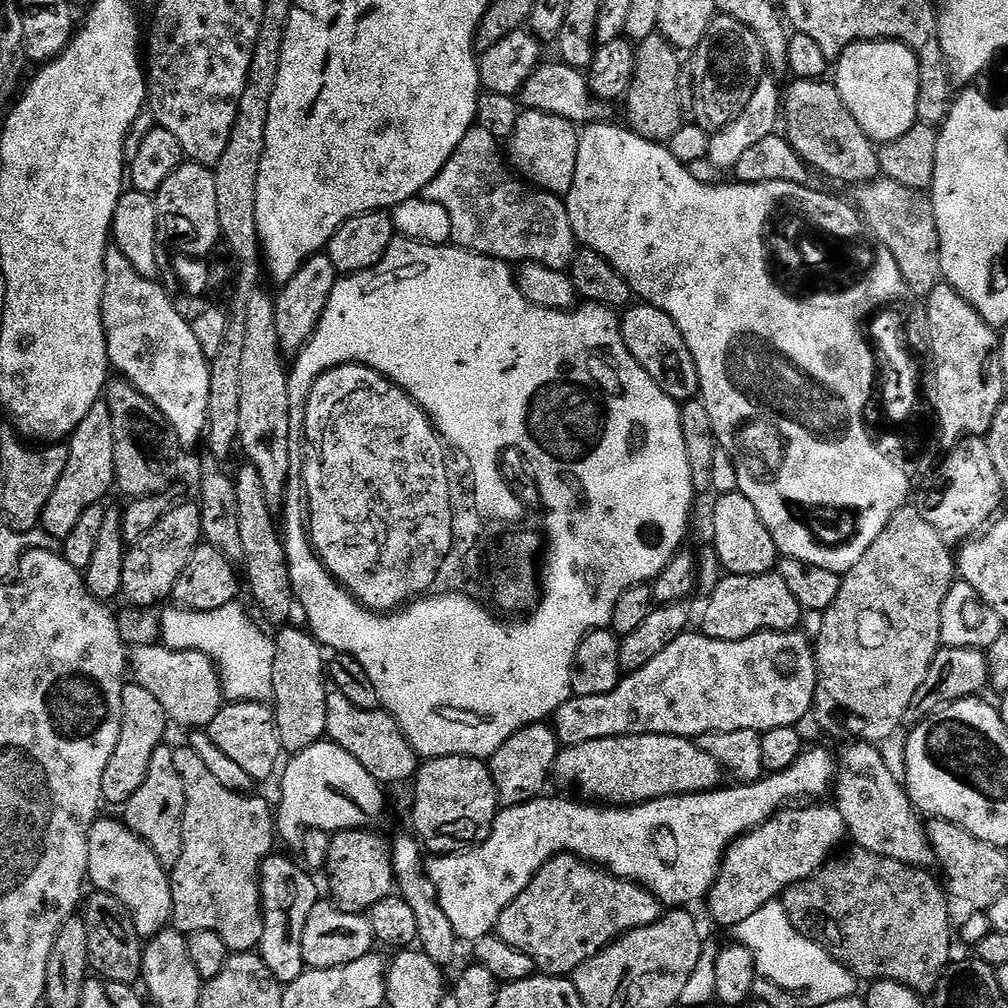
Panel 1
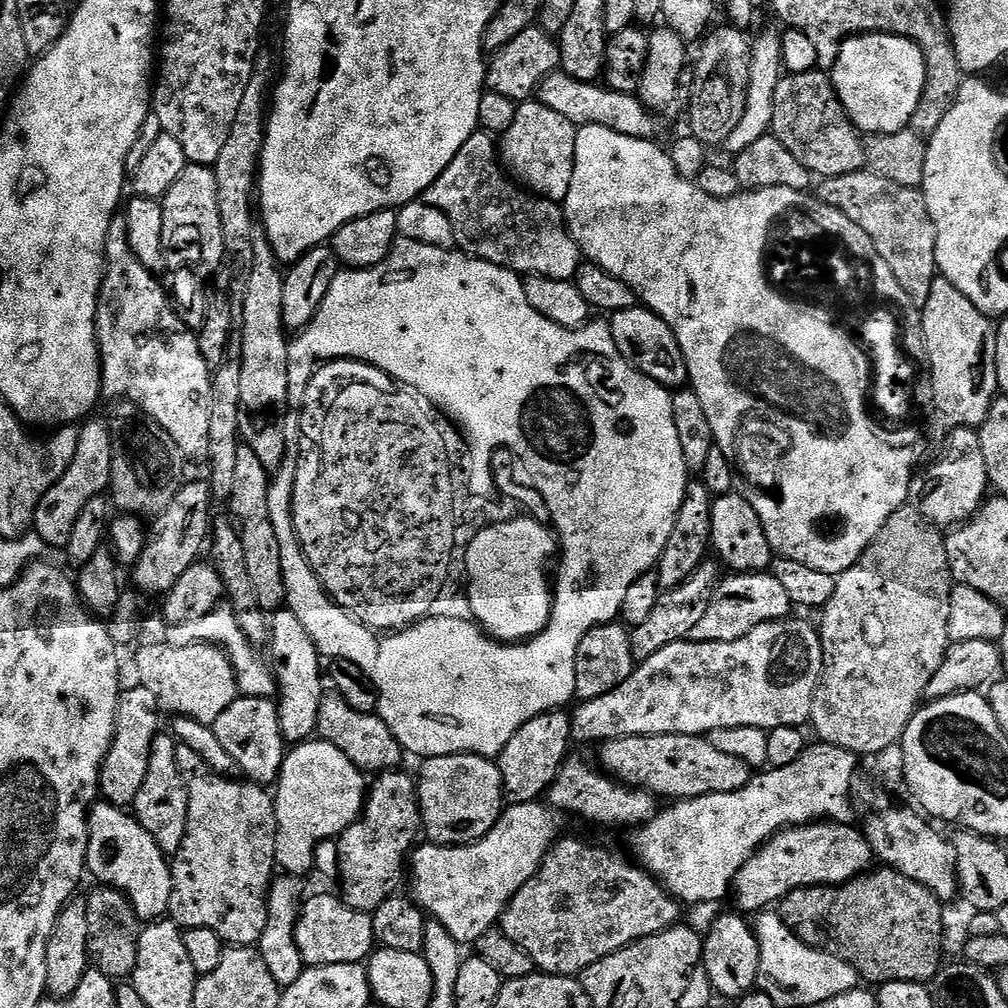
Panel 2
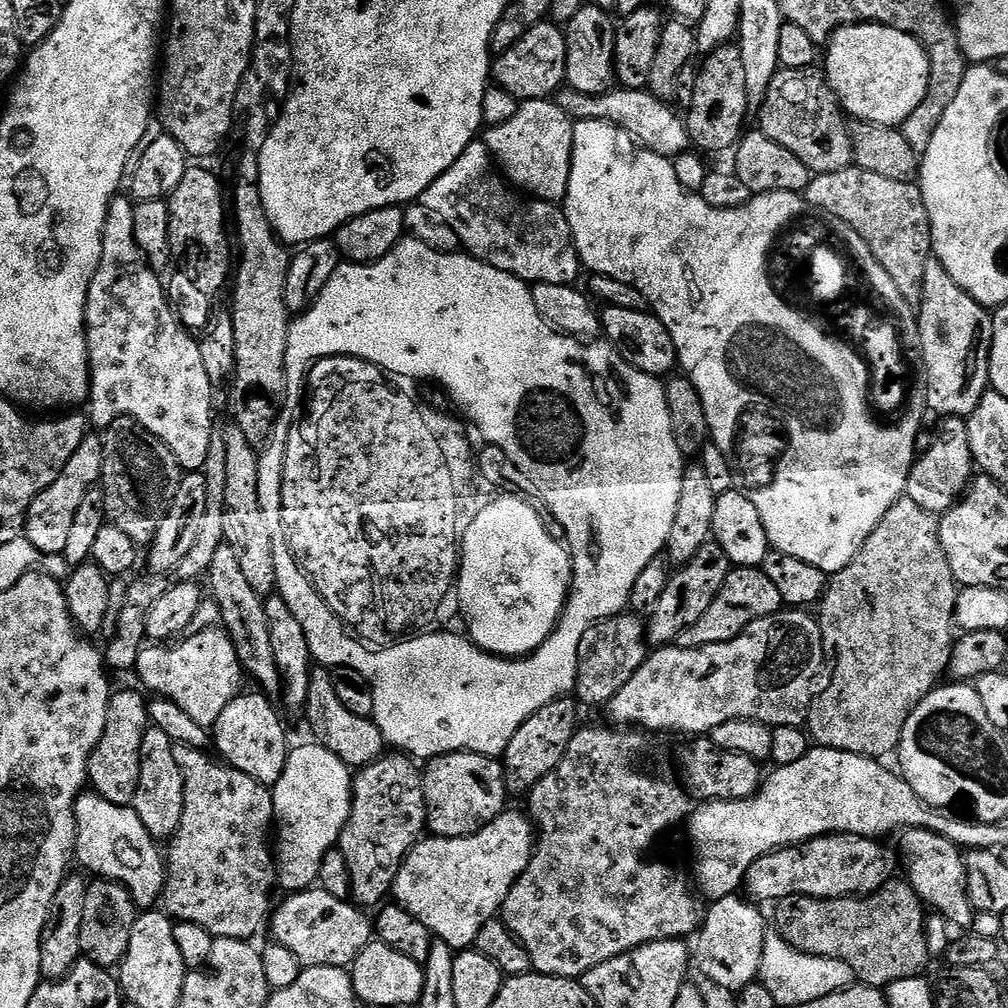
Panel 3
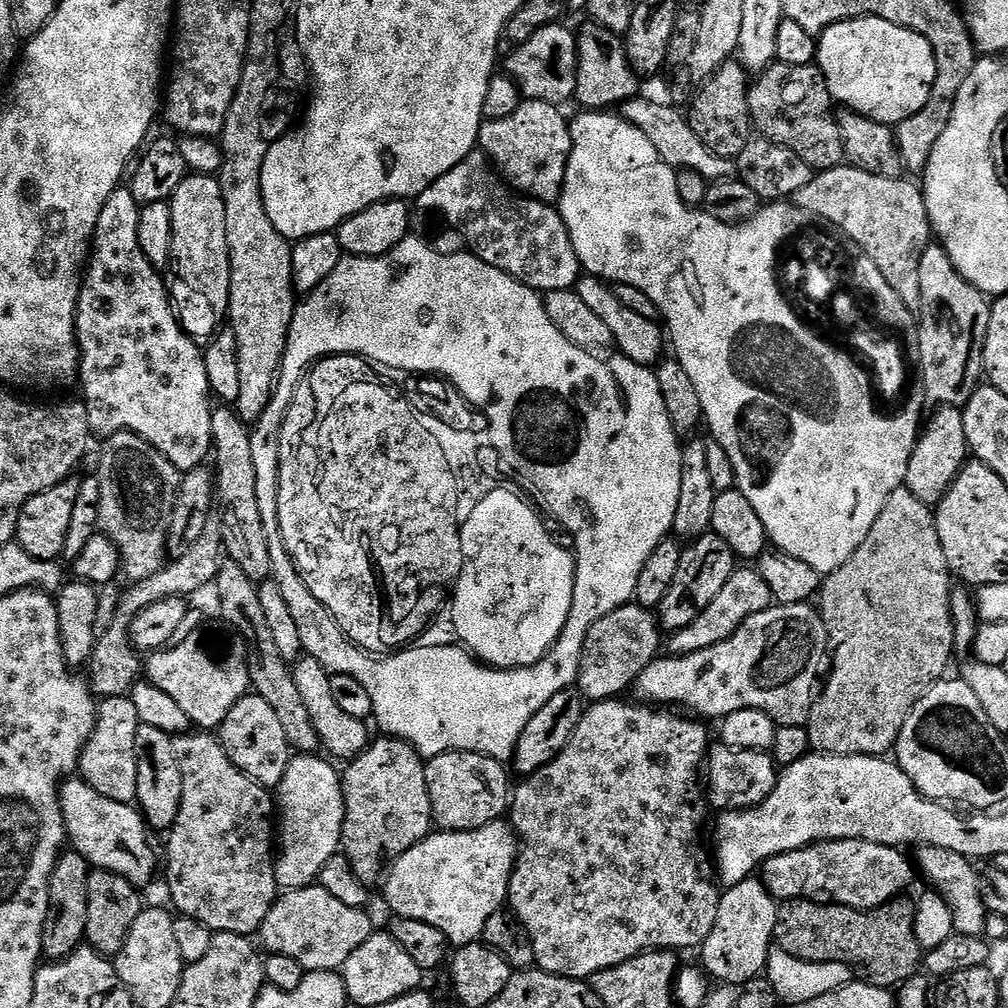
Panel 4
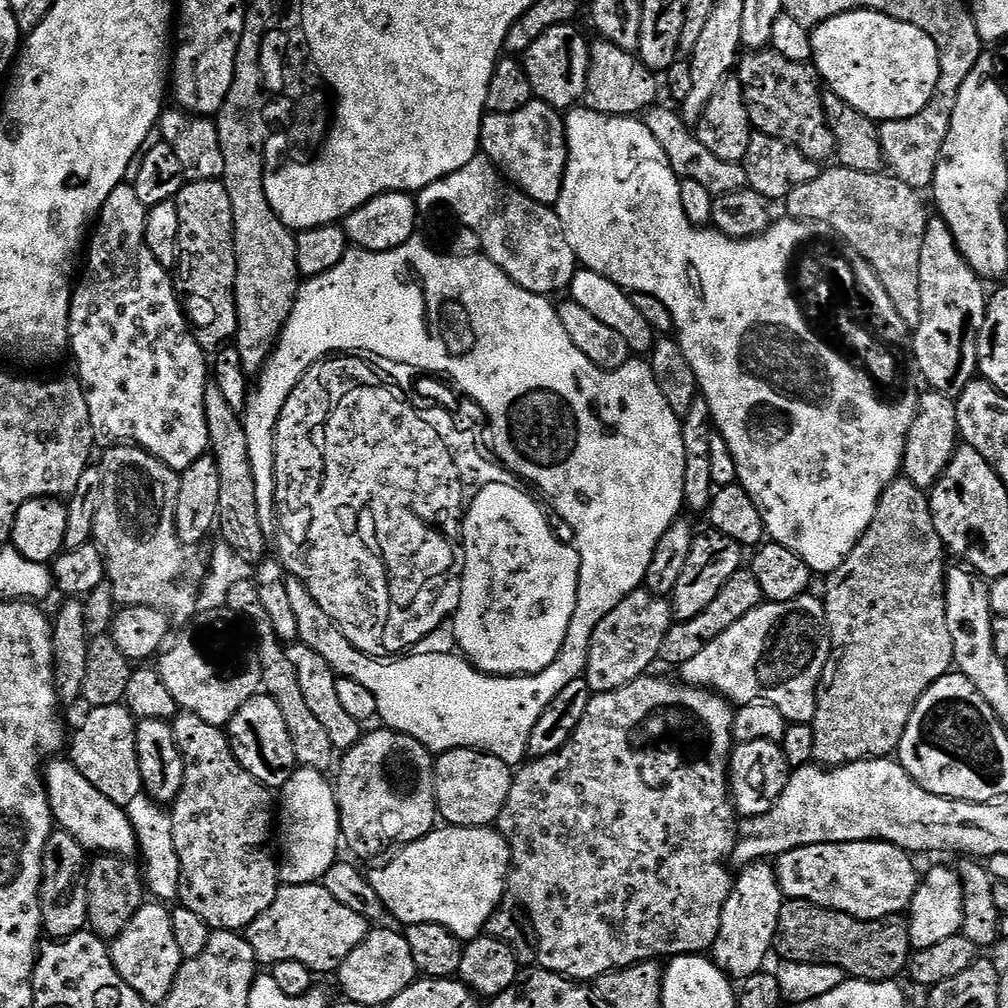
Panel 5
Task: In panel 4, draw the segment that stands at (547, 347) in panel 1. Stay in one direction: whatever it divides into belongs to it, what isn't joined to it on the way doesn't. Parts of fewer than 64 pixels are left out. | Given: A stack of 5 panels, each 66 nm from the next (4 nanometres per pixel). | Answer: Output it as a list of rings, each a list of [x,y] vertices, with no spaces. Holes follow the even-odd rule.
[[[416,234],[409,235],[394,250],[390,250],[385,256],[349,256],[345,255],[334,266],[334,274],[322,282],[313,292],[305,295],[297,303],[296,313],[290,326],[290,334],[286,342],[284,351],[284,361],[280,367],[280,375],[276,381],[276,392],[272,395],[272,400],[266,406],[262,418],[257,420],[251,429],[252,441],[250,450],[254,450],[254,474],[258,474],[258,510],[262,514],[262,526],[266,526],[266,542],[270,545],[270,562],[272,563],[271,579],[282,590],[282,598],[286,601],[286,607],[290,609],[290,614],[294,614],[294,626],[298,626],[300,631],[300,647],[307,655],[318,658],[322,666],[329,674],[346,674],[358,678],[362,686],[366,686],[366,691],[370,693],[372,699],[372,716],[376,724],[381,728],[383,735],[388,738],[405,740],[407,744],[416,747],[417,752],[425,758],[431,758],[438,754],[447,752],[477,752],[483,756],[489,756],[501,762],[511,761],[518,738],[522,730],[526,730],[526,722],[554,698],[562,690],[573,687],[578,678],[578,670],[582,662],[582,646],[586,646],[586,634],[590,634],[590,626],[598,622],[598,618],[606,618],[614,610],[618,610],[623,604],[629,603],[636,595],[636,583],[638,574],[642,574],[642,566],[646,566],[646,558],[654,554],[654,546],[658,546],[661,540],[665,539],[672,532],[674,522],[674,510],[678,510],[678,490],[682,490],[682,440],[677,436],[674,426],[670,422],[670,414],[666,414],[666,402],[662,400],[662,390],[658,386],[658,378],[652,368],[644,368],[640,364],[630,362],[624,356],[613,355],[607,360],[599,360],[597,356],[586,354],[586,350],[578,350],[574,342],[570,342],[550,322],[550,314],[546,314],[541,293],[534,288],[527,288],[520,280],[515,280],[510,274],[482,262],[475,254],[467,251],[458,253],[456,256],[438,254],[431,243],[419,240]],[[364,352],[369,352],[371,360],[389,360],[393,366],[404,368],[423,368],[438,370],[440,374],[451,377],[453,385],[459,385],[459,389],[465,397],[472,396],[473,405],[482,403],[486,410],[486,416],[492,416],[492,428],[487,432],[489,437],[498,441],[499,449],[506,452],[508,458],[514,458],[517,466],[522,466],[525,474],[531,474],[532,480],[537,480],[544,484],[544,490],[548,495],[548,504],[560,512],[560,520],[564,520],[566,530],[570,540],[576,543],[574,555],[576,557],[576,581],[574,582],[574,602],[570,606],[570,618],[566,618],[566,626],[562,634],[556,640],[553,648],[547,649],[544,657],[534,666],[525,668],[489,668],[487,664],[476,659],[471,652],[463,648],[454,646],[430,646],[429,648],[418,648],[409,646],[402,652],[401,642],[393,642],[391,647],[369,648],[364,651],[349,640],[343,627],[338,620],[332,617],[331,611],[326,608],[310,592],[306,582],[299,576],[290,554],[287,552],[286,542],[283,541],[282,530],[279,528],[280,516],[278,512],[279,498],[279,442],[282,437],[283,423],[286,422],[287,411],[290,410],[291,403],[294,402],[295,392],[309,369],[317,361],[324,357],[343,356],[351,354],[361,356]]]

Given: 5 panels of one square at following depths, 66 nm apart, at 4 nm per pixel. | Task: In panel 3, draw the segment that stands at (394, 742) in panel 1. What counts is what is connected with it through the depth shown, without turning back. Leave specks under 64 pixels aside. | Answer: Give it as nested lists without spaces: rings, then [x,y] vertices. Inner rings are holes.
[[[323,666],[313,667],[310,674],[310,690],[308,701],[304,707],[308,714],[308,724],[320,744],[327,747],[338,756],[344,764],[352,770],[365,768],[375,760],[385,755],[386,745],[382,736],[382,730],[378,730],[375,720],[354,714],[342,706],[342,698],[334,690],[330,679],[329,669]]]

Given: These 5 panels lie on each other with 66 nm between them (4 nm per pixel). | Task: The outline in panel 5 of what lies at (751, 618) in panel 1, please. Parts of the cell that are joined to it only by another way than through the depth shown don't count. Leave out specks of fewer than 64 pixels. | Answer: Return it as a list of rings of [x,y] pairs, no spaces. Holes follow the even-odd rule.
[[[750,570],[734,573],[730,582],[726,582],[726,586],[722,586],[722,590],[718,590],[718,598],[714,598],[714,602],[710,602],[710,606],[706,606],[706,610],[702,610],[702,614],[698,614],[698,618],[673,623],[666,638],[662,638],[659,663],[679,666],[690,662],[690,658],[694,658],[694,654],[702,654],[704,645],[709,640],[718,638],[718,634],[722,634],[722,630],[730,630],[730,626],[734,626],[734,622],[738,622],[738,618],[746,618],[746,614],[750,614],[750,610],[760,607],[763,603],[765,603],[765,598],[762,594],[762,586],[758,586],[758,578],[754,578],[754,574]]]

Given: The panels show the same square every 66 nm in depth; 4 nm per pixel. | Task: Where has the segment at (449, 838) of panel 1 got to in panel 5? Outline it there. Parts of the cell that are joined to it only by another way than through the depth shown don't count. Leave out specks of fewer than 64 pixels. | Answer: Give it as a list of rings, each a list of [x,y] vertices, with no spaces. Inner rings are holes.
[[[455,748],[439,753],[434,763],[436,811],[445,825],[453,828],[486,828],[499,821],[514,775],[509,764],[475,748]]]

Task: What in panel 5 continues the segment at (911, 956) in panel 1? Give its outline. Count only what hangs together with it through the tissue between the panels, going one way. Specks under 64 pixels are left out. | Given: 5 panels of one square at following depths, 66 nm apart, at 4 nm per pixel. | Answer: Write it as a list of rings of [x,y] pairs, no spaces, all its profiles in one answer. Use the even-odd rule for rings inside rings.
[[[785,899],[782,910],[780,911],[780,917],[778,918],[778,930],[776,931],[776,942],[774,945],[775,955],[780,955],[781,961],[790,964],[821,964],[822,966],[838,966],[844,971],[845,977],[853,980],[891,980],[897,979],[896,975],[899,972],[903,973],[907,969],[909,959],[914,949],[911,944],[910,934],[908,933],[908,921],[900,916],[887,916],[884,920],[859,920],[854,918],[850,914],[845,912],[835,912],[832,908],[823,908],[817,904],[811,904],[805,900],[789,900]]]

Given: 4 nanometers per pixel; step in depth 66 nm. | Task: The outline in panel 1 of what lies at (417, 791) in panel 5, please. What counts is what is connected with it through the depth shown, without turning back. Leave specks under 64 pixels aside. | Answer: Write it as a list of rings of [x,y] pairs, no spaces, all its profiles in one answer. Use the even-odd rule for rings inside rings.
[[[367,827],[335,833],[330,842],[330,854],[328,855],[328,867],[326,869],[327,876],[328,888],[332,891],[331,903],[344,912],[368,913],[370,906],[374,906],[374,902],[382,902],[382,898],[393,895],[396,887],[394,866],[392,865],[392,850],[389,841],[387,839],[384,841],[376,833],[376,830],[369,830]]]

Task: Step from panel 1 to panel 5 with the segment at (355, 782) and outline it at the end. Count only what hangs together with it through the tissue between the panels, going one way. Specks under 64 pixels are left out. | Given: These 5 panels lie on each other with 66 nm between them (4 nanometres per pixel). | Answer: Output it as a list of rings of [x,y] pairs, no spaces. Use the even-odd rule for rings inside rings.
[[[299,767],[295,774],[287,780],[287,784],[280,790],[278,796],[278,865],[277,876],[281,883],[288,887],[290,885],[308,885],[319,883],[323,876],[336,861],[336,852],[342,837],[340,835],[340,811],[337,808],[336,793],[333,785],[327,782],[327,775],[314,771],[313,768]]]

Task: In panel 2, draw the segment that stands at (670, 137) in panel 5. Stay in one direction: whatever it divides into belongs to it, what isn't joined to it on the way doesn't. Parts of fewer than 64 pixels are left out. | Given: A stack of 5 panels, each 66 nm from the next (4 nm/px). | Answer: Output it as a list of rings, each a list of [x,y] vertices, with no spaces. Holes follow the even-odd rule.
[[[562,70],[551,72],[540,84],[538,99],[541,104],[550,106],[564,118],[570,118],[577,126],[593,124],[606,126],[618,134],[626,134],[630,138],[655,141],[657,117],[649,112],[647,106],[640,101],[639,95],[630,92],[615,92],[600,82],[578,82],[578,78],[570,78]]]

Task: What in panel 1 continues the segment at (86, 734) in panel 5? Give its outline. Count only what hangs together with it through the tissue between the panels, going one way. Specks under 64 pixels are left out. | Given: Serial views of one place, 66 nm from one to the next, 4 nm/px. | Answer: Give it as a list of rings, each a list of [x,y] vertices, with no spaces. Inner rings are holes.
[[[125,683],[122,690],[122,726],[118,734],[118,746],[114,746],[114,754],[110,754],[110,762],[106,762],[106,774],[102,774],[103,803],[127,804],[134,794],[138,794],[138,786],[146,782],[146,770],[150,770],[150,758],[154,750],[165,743],[164,735],[170,729],[170,721],[166,710],[158,703],[158,698],[150,694],[141,684]]]

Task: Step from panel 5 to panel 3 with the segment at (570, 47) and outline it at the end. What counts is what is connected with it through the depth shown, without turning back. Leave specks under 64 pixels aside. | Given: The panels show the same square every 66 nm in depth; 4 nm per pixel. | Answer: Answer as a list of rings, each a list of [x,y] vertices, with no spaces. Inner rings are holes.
[[[551,19],[543,20],[538,26],[530,26],[525,36],[518,38],[510,50],[499,53],[493,59],[490,76],[495,87],[510,90],[510,94],[522,102],[555,97],[568,79],[564,33],[565,29]]]

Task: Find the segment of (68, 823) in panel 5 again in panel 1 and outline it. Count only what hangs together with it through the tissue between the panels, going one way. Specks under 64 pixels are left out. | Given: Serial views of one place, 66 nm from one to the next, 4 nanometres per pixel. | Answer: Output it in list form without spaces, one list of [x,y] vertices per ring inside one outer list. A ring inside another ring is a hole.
[[[96,819],[88,835],[88,880],[91,887],[97,892],[118,898],[118,902],[126,906],[140,937],[157,936],[172,922],[172,881],[169,869],[158,862],[151,846],[138,834],[131,832],[123,819],[104,819]]]

